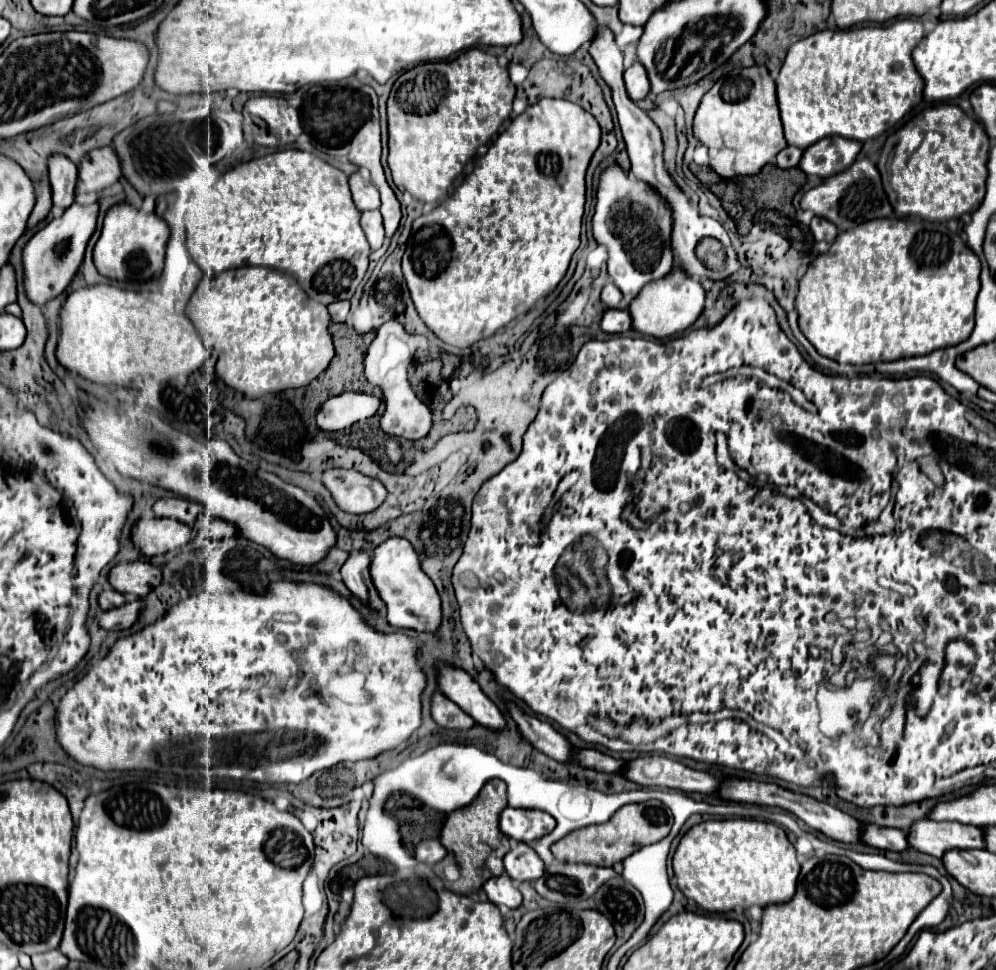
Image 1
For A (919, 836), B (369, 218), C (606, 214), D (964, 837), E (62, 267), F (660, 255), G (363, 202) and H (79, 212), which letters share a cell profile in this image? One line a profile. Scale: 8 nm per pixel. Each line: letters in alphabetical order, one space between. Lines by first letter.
A D
B
C F
E H
G

